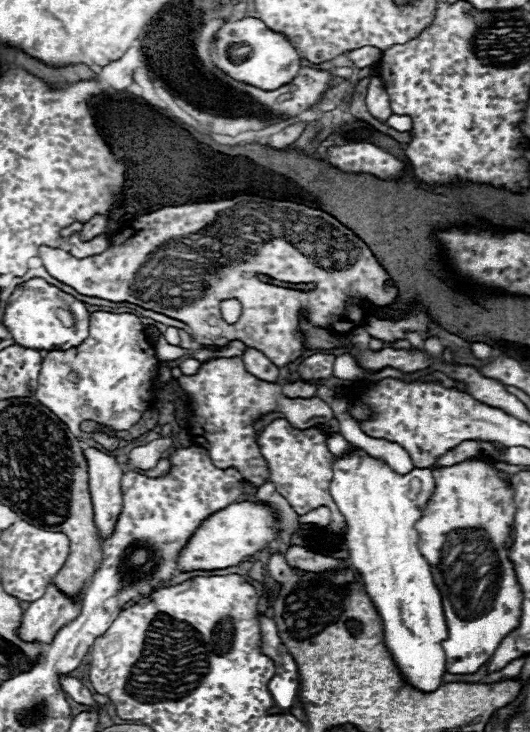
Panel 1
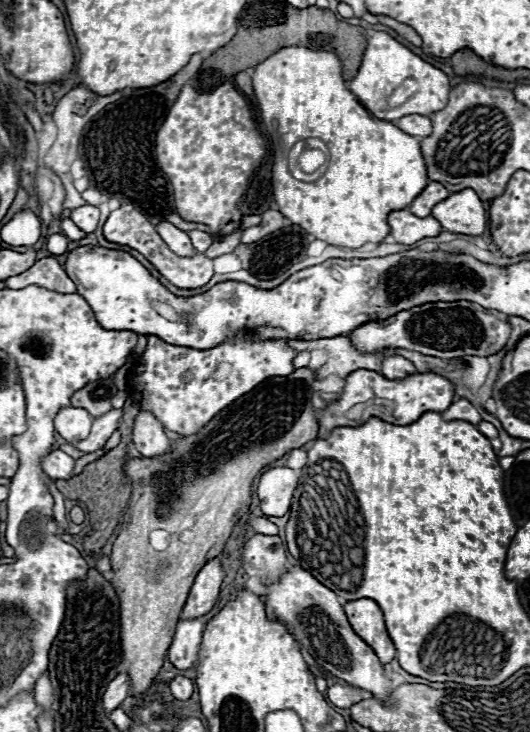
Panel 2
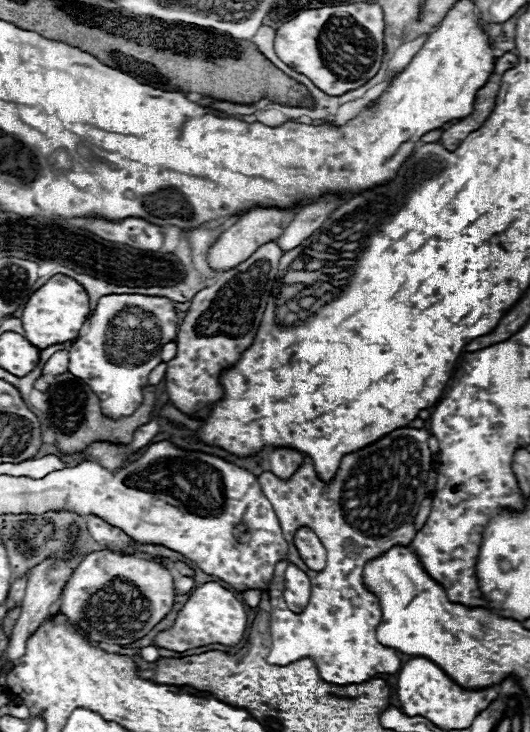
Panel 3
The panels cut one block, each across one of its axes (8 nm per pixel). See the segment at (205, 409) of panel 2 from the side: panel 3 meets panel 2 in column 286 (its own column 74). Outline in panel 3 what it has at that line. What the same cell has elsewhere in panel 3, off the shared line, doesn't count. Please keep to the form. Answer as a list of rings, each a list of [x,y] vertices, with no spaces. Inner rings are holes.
[[[108,294],[102,296],[94,314],[88,318],[86,332],[82,330],[80,338],[72,344],[70,352],[70,372],[86,384],[90,384],[92,392],[100,398],[102,412],[110,418],[130,416],[138,404],[142,404],[142,388],[148,386],[148,374],[162,362],[160,348],[166,342],[172,342],[178,332],[176,310],[168,298],[160,296],[144,296],[144,294]]]

